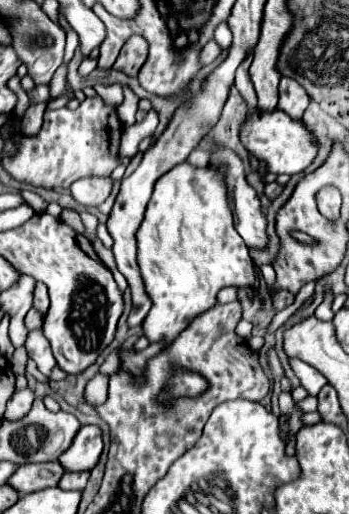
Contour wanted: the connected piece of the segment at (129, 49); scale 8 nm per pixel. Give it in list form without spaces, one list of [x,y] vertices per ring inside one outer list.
[[[131,37],[123,45],[123,49],[121,49],[113,67],[121,69],[129,75],[137,75],[141,65],[145,63],[145,59],[147,59],[147,41],[143,37]]]

